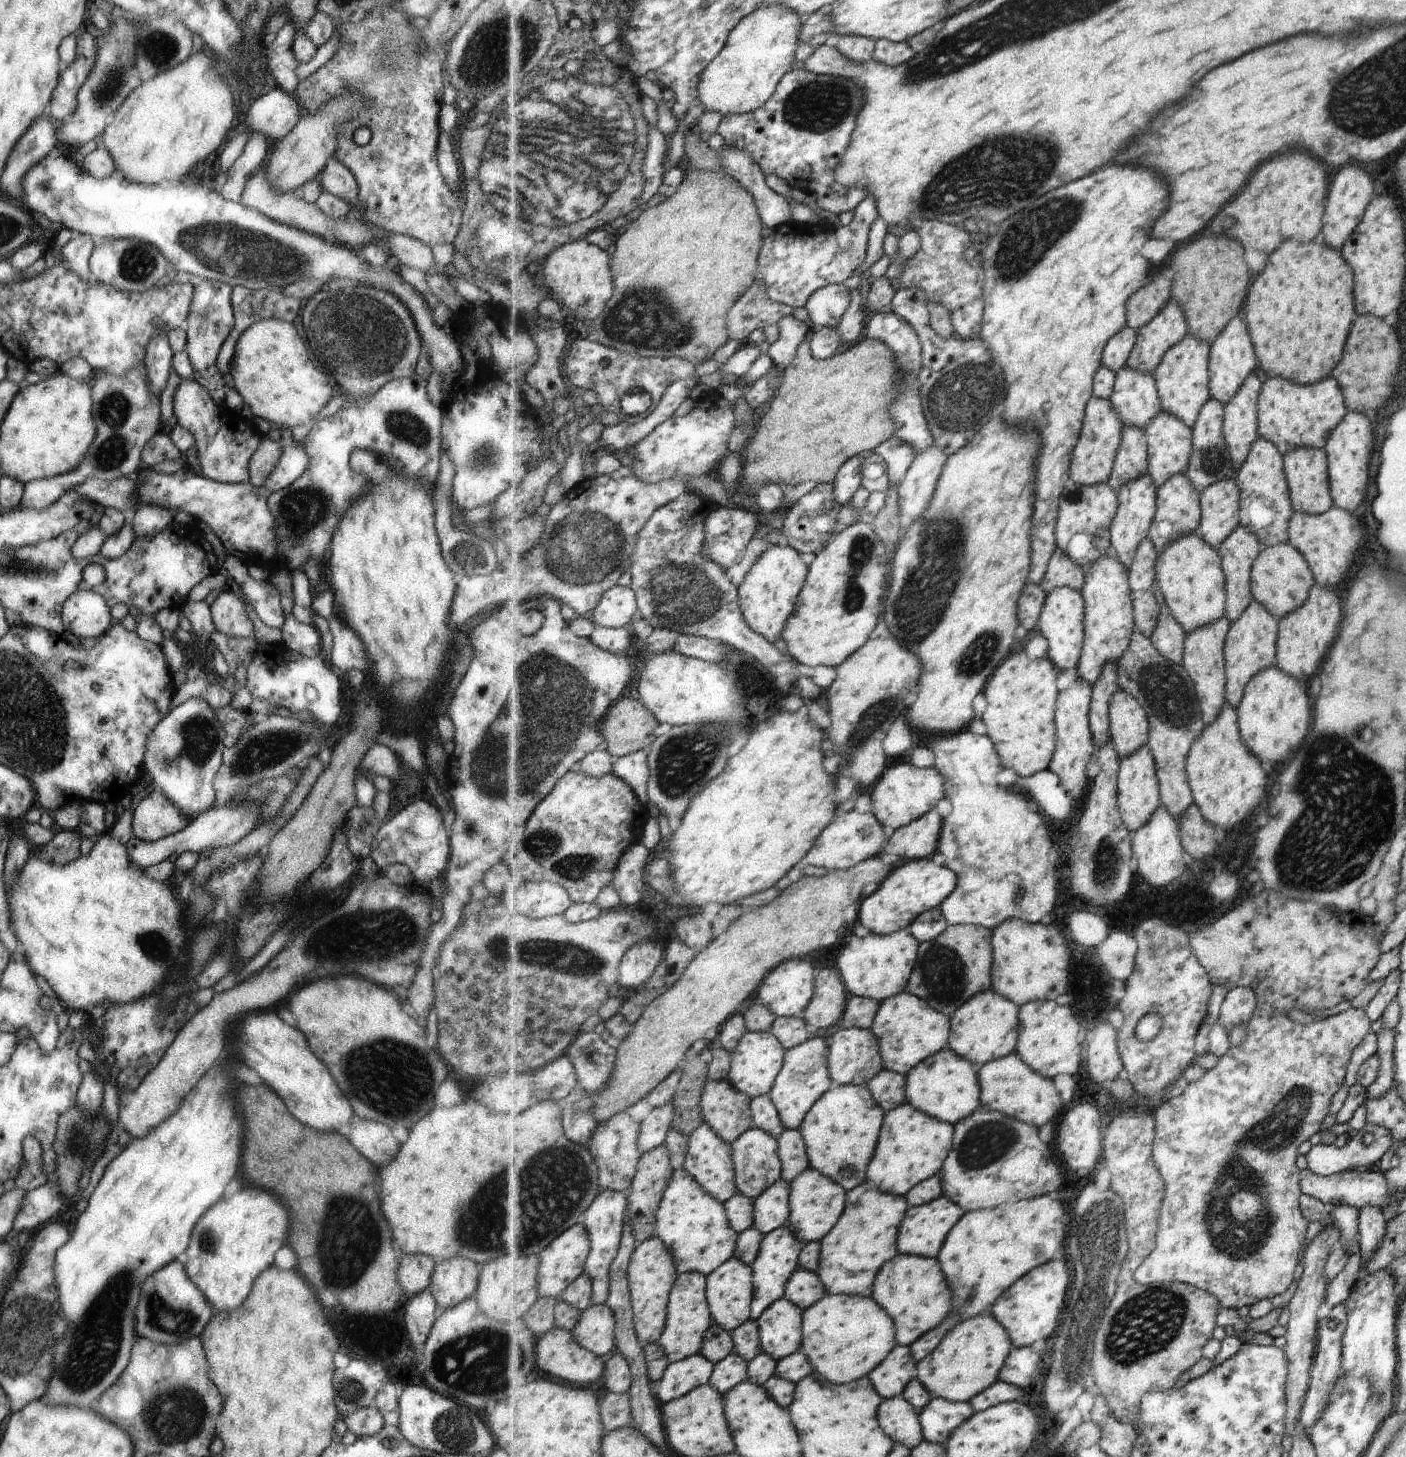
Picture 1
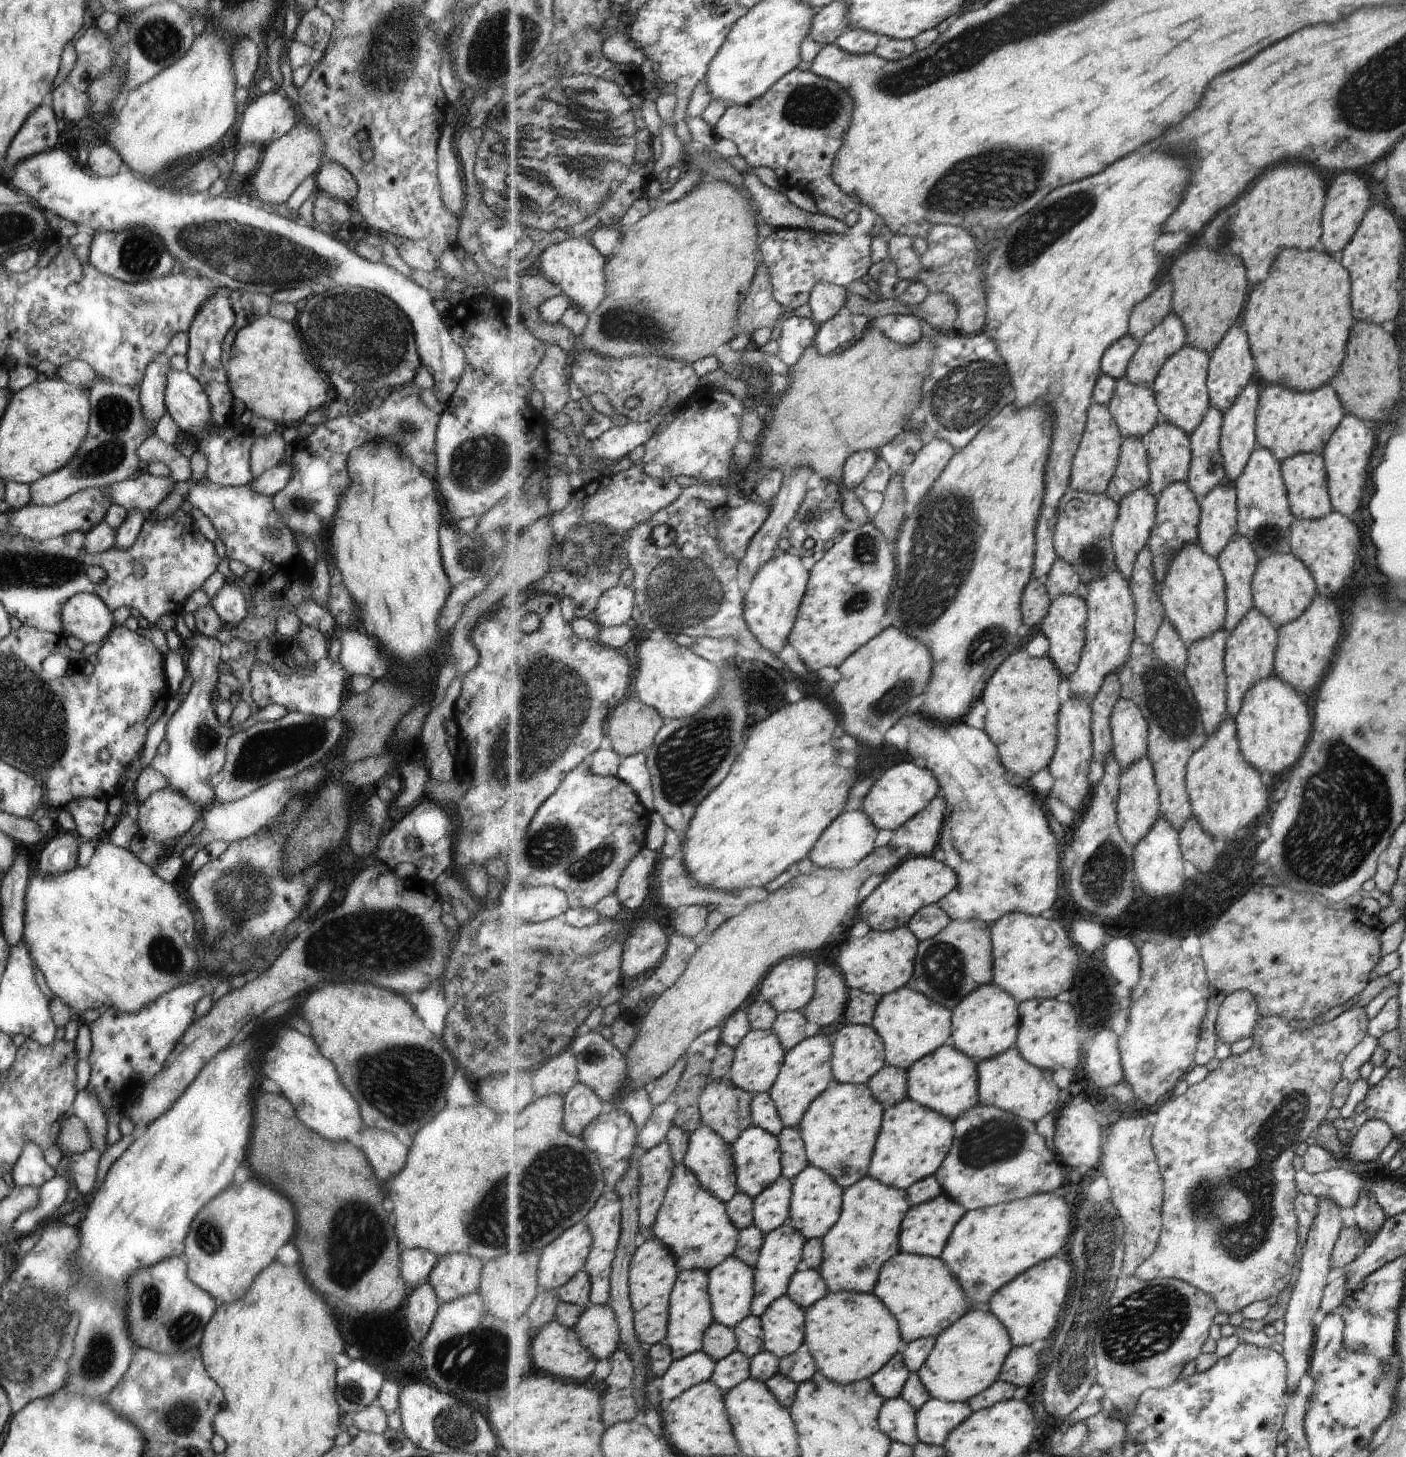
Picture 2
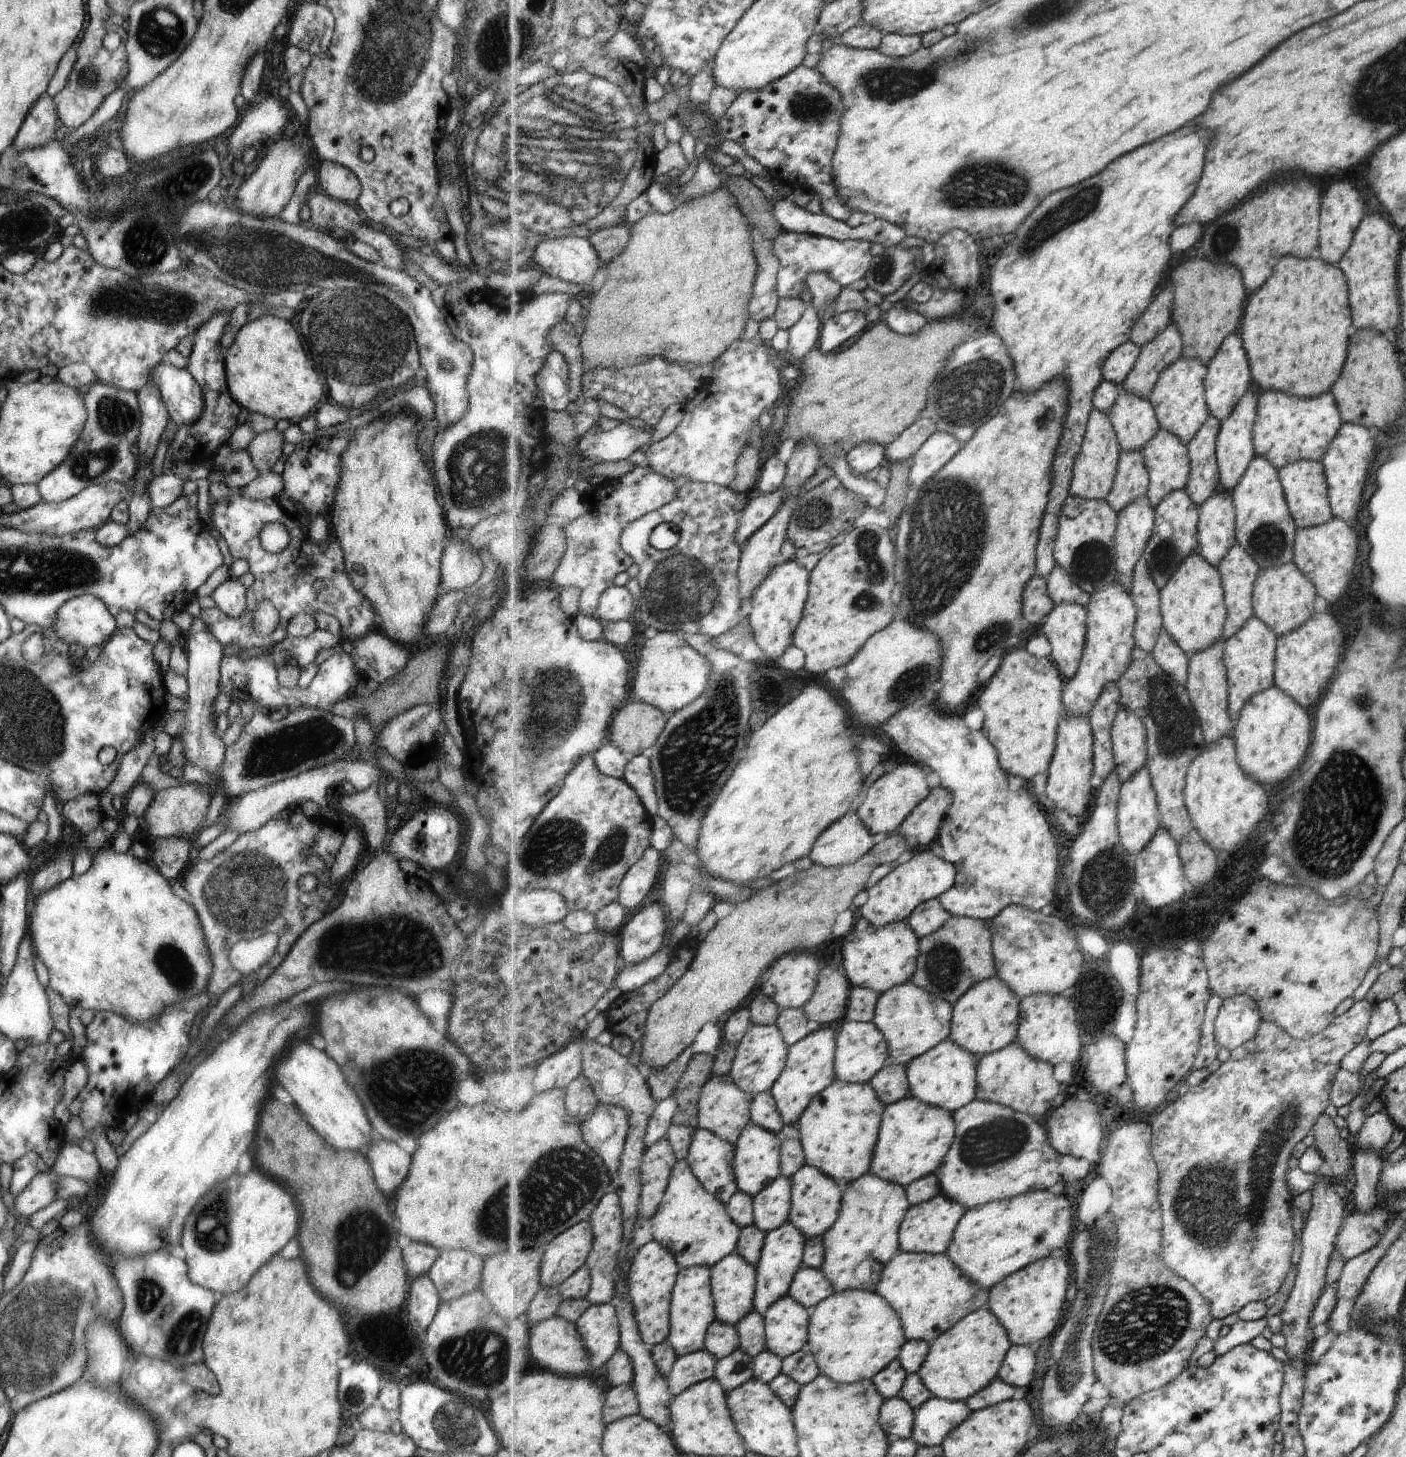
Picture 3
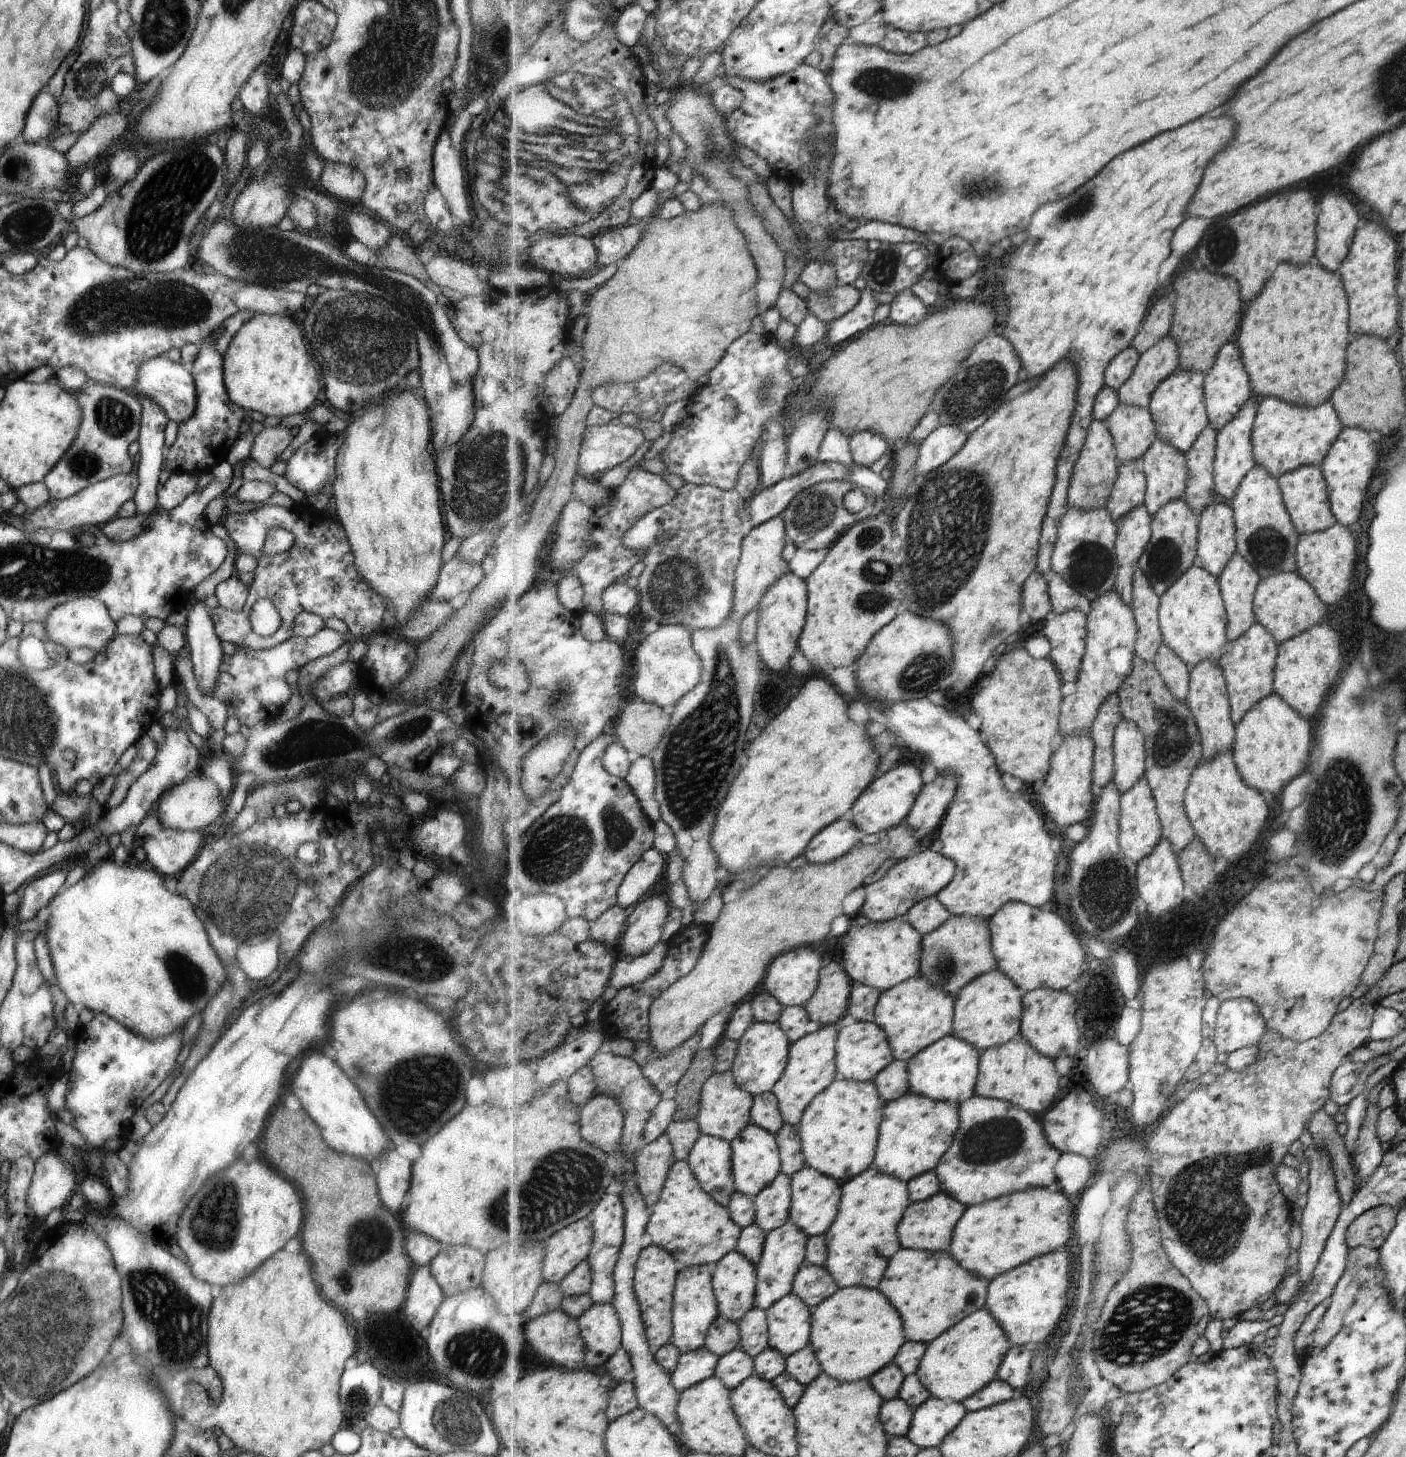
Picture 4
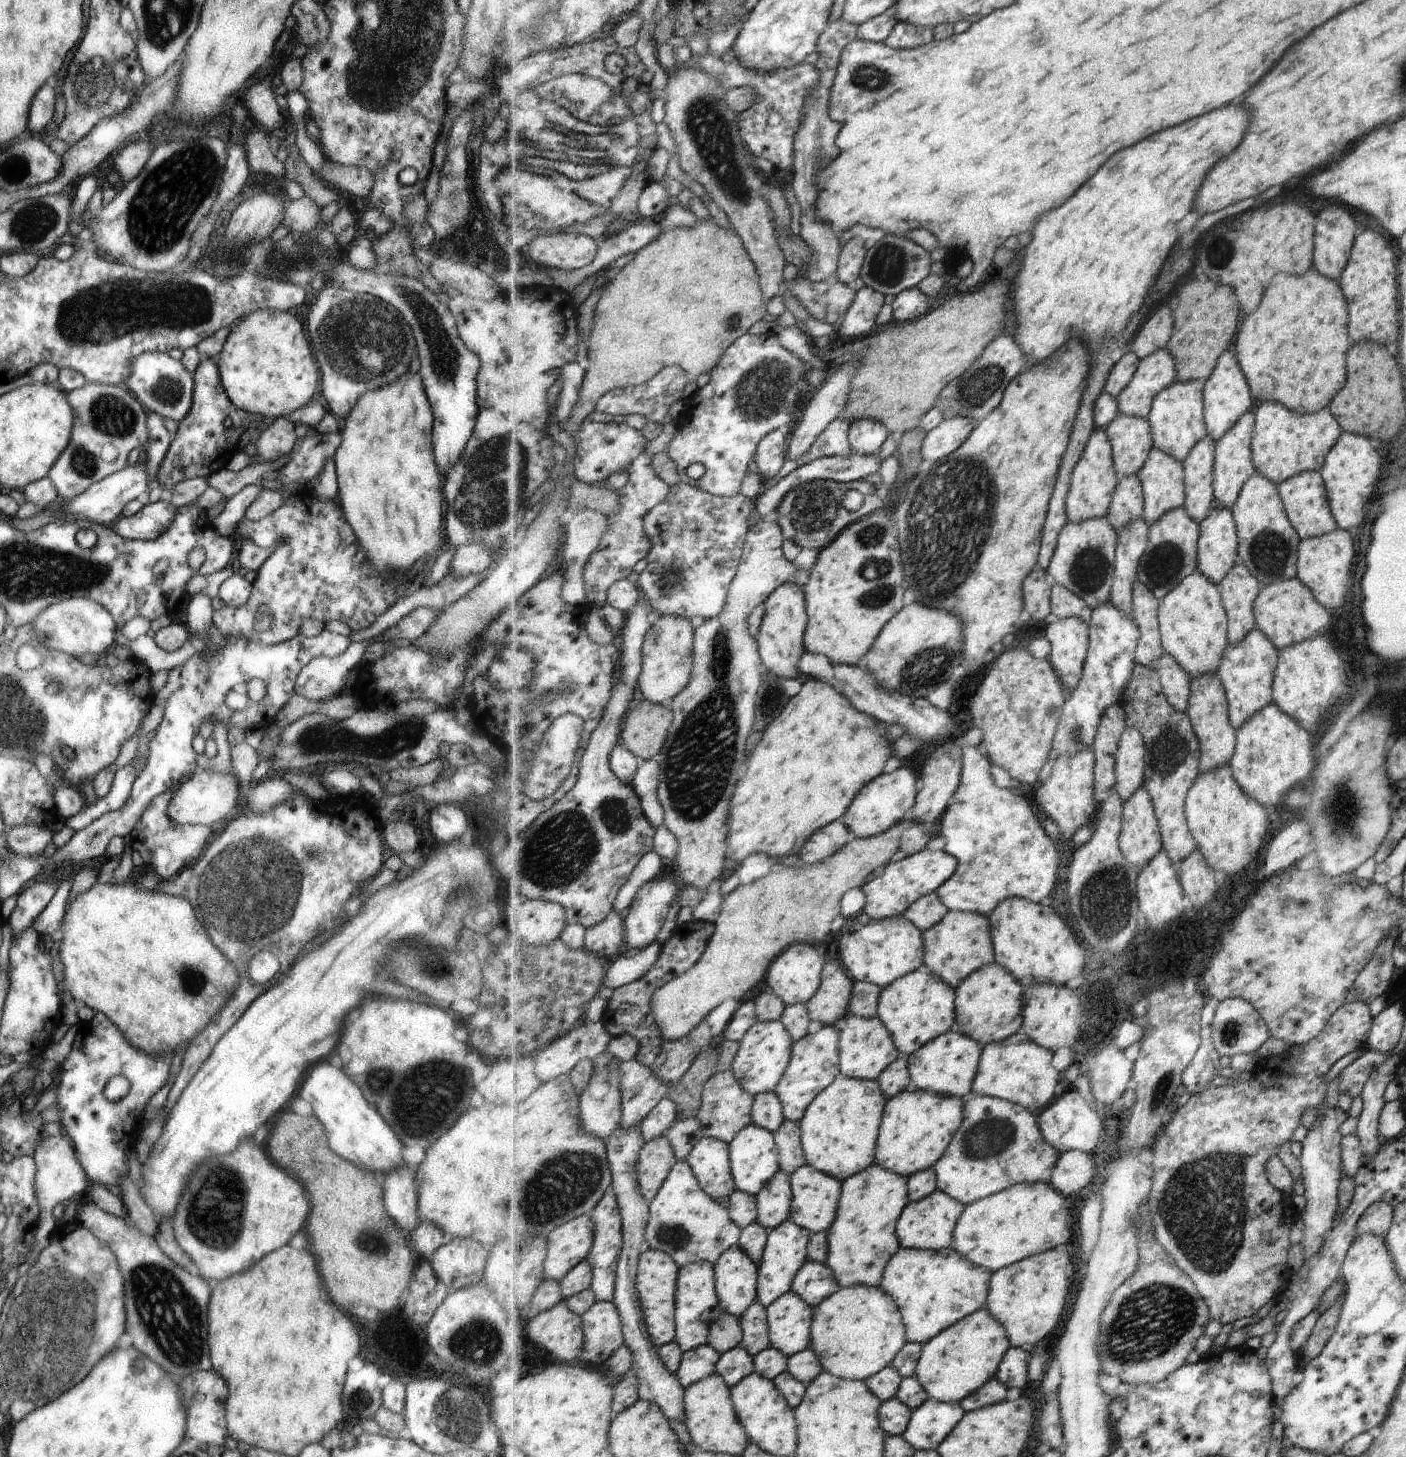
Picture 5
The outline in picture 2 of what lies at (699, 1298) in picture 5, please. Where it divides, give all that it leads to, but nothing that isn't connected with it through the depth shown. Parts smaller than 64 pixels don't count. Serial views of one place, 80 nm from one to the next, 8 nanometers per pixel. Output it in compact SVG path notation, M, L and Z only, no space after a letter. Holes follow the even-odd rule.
M701 1269L681 1270L670 1298L670 1324L665 1343L671 1347L675 1359L704 1350L707 1329L715 1322L710 1297L710 1273Z

